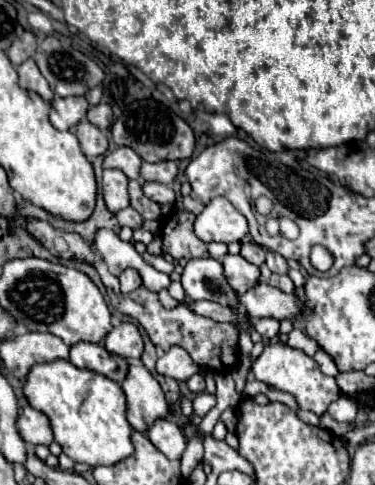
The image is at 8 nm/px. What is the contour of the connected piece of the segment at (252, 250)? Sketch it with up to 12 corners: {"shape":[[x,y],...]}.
{"shape":[[243,242],[241,256],[261,266],[265,250],[255,242]]}

